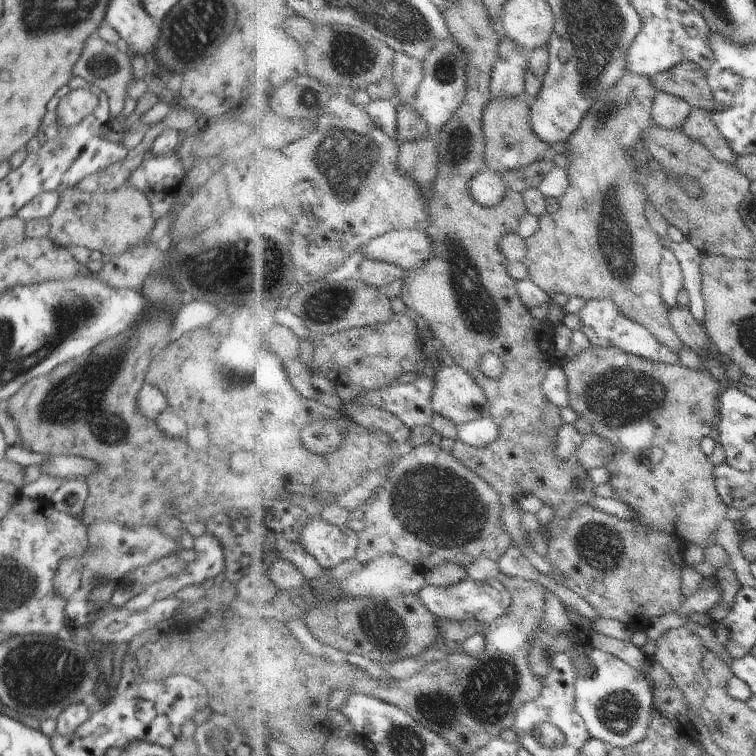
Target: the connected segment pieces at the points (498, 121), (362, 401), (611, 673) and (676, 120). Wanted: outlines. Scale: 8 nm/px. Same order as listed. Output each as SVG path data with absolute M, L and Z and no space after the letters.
M523 94L508 98L508 100L506 98L493 98L488 105L484 118L487 167L496 171L524 169L553 154L552 144L548 144L542 136L538 136L534 126L532 126L532 103L528 96Z
M420 376L413 383L394 385L380 391L370 391L358 398L359 405L376 406L402 418L410 428L430 425L434 420L432 400L436 377Z
M591 648L588 658L594 662L594 673L585 673L576 681L578 712L584 716L594 737L604 740L610 747L632 748L650 736L654 720L656 694L650 680L628 661L616 654Z
M662 92L655 100L653 117L661 128L683 129L694 111L695 106L685 98Z

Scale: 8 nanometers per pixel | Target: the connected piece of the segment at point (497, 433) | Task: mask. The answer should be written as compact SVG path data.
M494 416L461 424L458 432L459 439L478 448L486 448L501 437L500 423Z

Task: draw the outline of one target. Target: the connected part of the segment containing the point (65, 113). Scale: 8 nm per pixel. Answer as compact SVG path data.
M91 89L71 90L58 103L58 122L66 128L79 125L86 116L95 112L98 102L98 95Z

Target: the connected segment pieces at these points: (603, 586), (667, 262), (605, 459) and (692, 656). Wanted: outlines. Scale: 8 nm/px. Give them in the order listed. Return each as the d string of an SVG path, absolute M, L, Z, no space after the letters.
M584 505L572 514L572 518L564 524L564 530L559 533L558 538L550 540L545 557L560 570L565 578L564 585L590 602L600 616L619 620L632 630L647 630L659 617L678 612L689 599L684 594L682 584L686 558L668 532L658 532L650 526Z
M672 249L665 251L665 256L661 266L661 276L663 278L662 292L666 301L668 310L672 312L674 308L678 308L678 296L680 290L684 288L684 270L680 260L676 258Z
M592 432L586 438L586 442L578 448L574 459L592 470L608 467L610 462L616 460L616 452L616 446L608 438Z
M684 625L666 632L657 642L657 651L654 659L660 662L672 674L680 688L685 692L692 710L698 713L704 698L707 696L710 684L702 665L706 646L702 638L696 632L692 632L689 627Z

